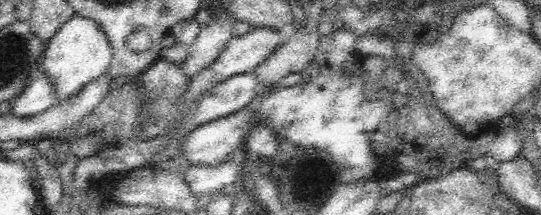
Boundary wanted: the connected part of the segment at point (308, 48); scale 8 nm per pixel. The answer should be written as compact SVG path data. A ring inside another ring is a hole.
M300 26L297 32L290 36L276 51L273 51L253 71L253 76L260 85L274 85L280 79L284 79L290 73L298 73L303 70L317 50L321 34L316 29L305 32Z

